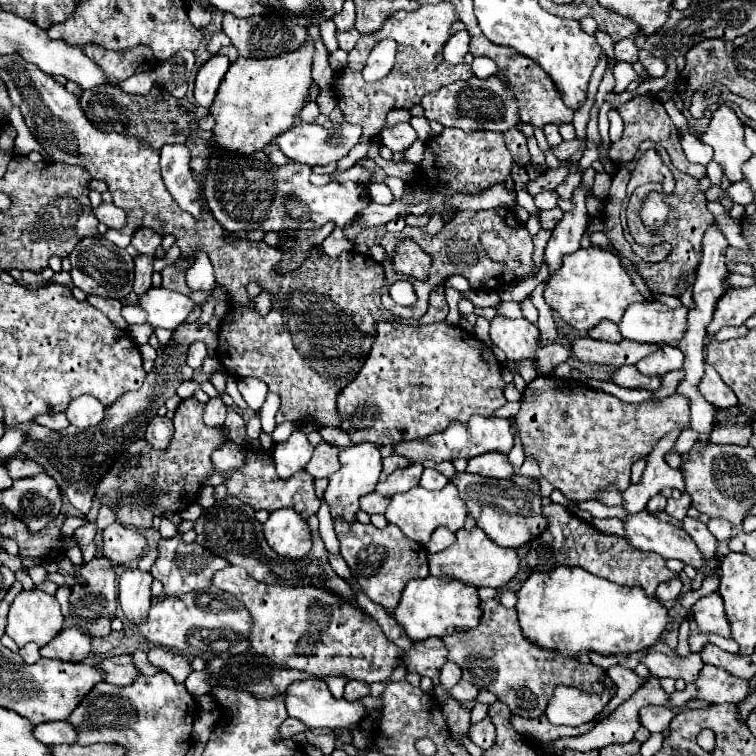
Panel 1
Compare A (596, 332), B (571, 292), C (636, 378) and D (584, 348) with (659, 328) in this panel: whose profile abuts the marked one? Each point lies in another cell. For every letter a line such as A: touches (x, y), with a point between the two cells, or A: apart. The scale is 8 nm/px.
A: touches (619, 331)
B: touches (627, 307)
C: apart
D: touches (642, 342)

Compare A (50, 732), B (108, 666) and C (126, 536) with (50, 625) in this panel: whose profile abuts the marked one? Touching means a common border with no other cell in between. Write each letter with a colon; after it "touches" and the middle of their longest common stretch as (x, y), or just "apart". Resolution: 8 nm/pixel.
A: apart
B: apart
C: apart

